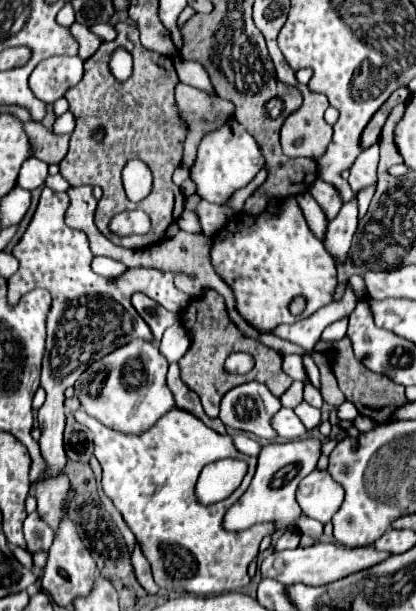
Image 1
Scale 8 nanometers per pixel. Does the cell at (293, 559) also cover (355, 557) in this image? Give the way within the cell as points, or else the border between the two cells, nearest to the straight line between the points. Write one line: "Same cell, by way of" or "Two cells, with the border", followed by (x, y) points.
Same cell, by way of (324, 566)

